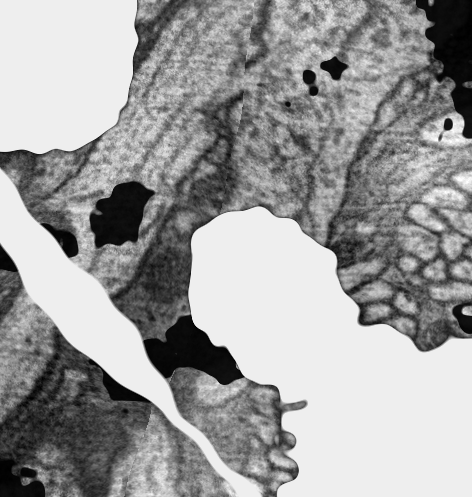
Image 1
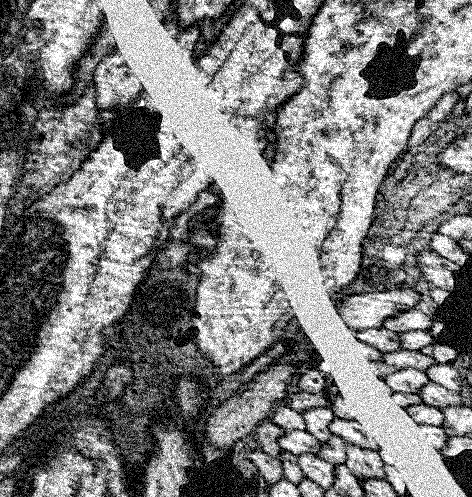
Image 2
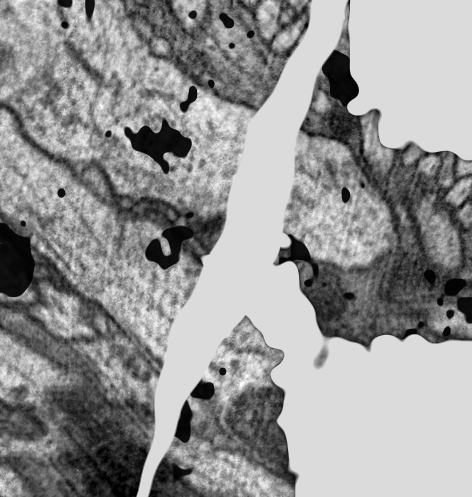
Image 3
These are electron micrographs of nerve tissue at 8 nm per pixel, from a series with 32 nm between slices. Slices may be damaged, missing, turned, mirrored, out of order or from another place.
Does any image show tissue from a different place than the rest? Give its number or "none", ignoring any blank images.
none

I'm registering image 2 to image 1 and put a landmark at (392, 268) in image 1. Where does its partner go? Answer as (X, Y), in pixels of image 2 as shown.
(428, 301)

